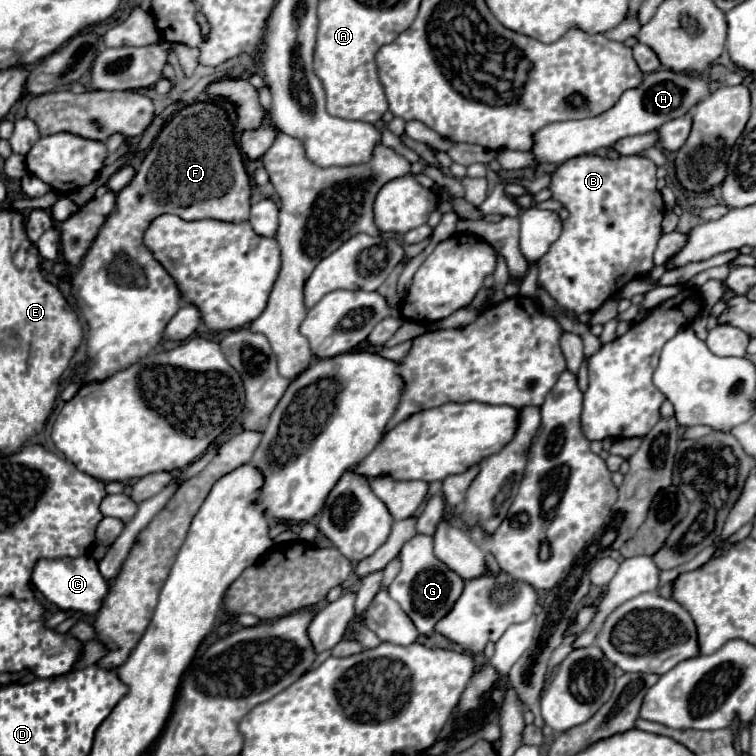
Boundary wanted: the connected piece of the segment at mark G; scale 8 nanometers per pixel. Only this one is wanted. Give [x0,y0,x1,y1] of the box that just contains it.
[387,536,465,636]

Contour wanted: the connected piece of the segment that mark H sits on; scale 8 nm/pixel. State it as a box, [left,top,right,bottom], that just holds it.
[531,68,711,164]

